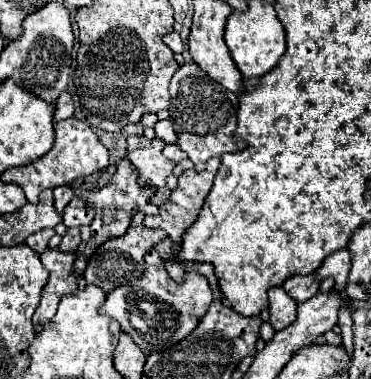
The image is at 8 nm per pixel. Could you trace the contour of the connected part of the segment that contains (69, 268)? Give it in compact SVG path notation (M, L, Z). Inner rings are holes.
M46 249L40 255L44 267L50 271L48 283L42 291L38 309L34 311L34 321L50 321L56 313L56 307L64 295L70 295L78 289L78 275L74 273L74 253L62 253L60 249Z

